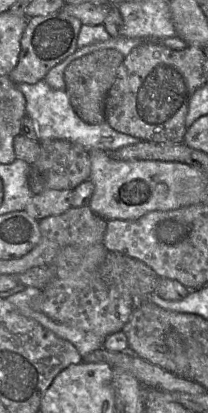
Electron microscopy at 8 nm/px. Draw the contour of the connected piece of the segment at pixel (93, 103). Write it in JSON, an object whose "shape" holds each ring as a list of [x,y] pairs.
{"shape":[[[103,49],[71,62],[64,71],[65,90],[76,114],[86,123],[98,125],[106,121],[105,99],[114,83],[124,56],[116,49]]]}

